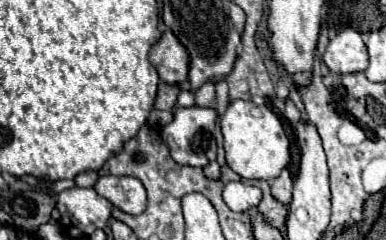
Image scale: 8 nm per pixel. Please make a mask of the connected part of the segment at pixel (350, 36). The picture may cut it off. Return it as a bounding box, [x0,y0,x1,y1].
[323,28,369,74]

